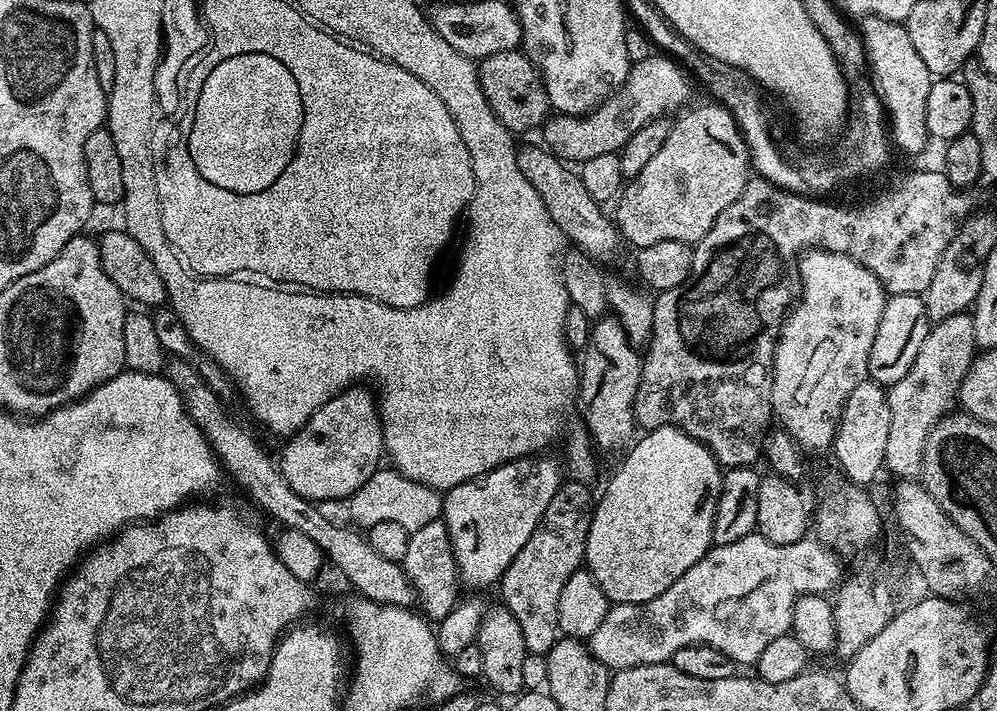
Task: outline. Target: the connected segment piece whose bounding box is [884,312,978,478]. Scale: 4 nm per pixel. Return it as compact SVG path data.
M968 312L937 320L929 327L926 338L922 338L918 358L914 358L910 370L906 370L906 375L887 389L890 435L886 437L884 468L892 471L896 478L921 475L920 463L924 457L926 438L934 425L953 411L962 382L977 352L974 322Z

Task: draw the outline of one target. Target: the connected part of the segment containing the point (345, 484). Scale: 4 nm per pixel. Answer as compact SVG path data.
M353 386L344 392L339 392L326 406L322 406L312 417L287 437L284 449L278 457L278 467L281 475L302 498L313 502L320 500L347 501L350 496L362 486L376 470L381 467L384 451L384 431L380 429L380 409L373 389L368 386Z

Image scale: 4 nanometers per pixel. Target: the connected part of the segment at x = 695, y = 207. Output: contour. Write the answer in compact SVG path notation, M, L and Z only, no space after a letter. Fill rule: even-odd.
M707 102L701 108L696 108L693 112L685 111L677 124L673 123L668 129L668 137L666 142L662 142L662 146L658 149L658 154L647 162L646 166L639 170L638 174L631 177L623 185L622 191L615 201L616 216L614 212L614 223L620 229L620 235L625 241L628 240L633 244L633 249L639 250L646 246L654 246L654 242L682 242L683 244L691 244L693 246L699 242L706 234L706 230L710 230L710 226L714 226L714 222L718 218L718 214L722 214L722 210L726 210L726 206L730 206L730 202L734 202L734 198L738 198L742 194L742 190L748 185L750 179L750 161L748 158L748 148L744 144L744 139L740 133L740 127L736 125L736 119L732 117L731 112L727 112L722 104L715 102Z

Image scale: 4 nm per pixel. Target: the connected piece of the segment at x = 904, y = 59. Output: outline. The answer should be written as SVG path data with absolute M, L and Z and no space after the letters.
M866 16L859 24L858 32L863 37L872 85L884 104L886 120L890 125L891 143L904 152L920 152L930 144L926 126L926 97L930 95L934 79L932 71L926 62L922 62L918 50L914 50L914 42L910 42L908 29L901 21Z

